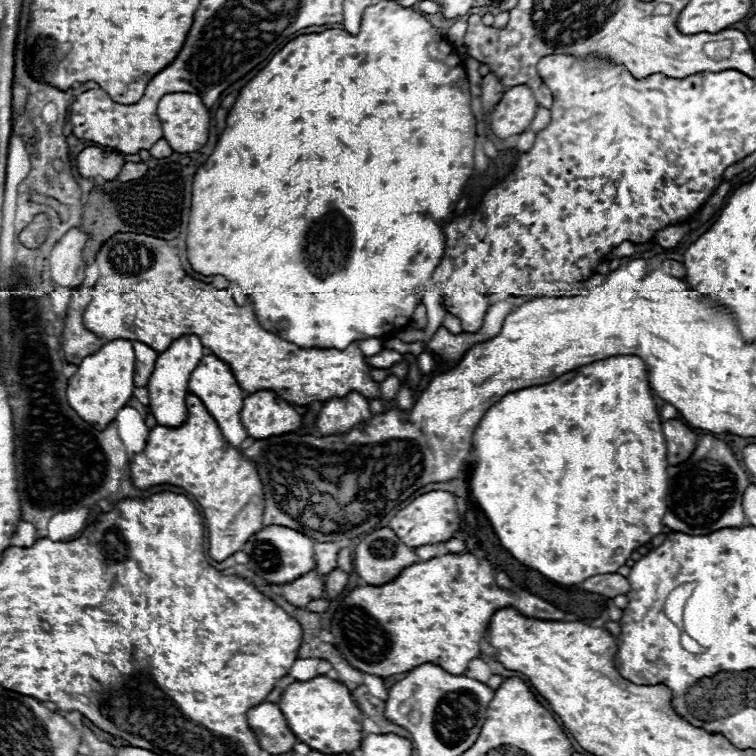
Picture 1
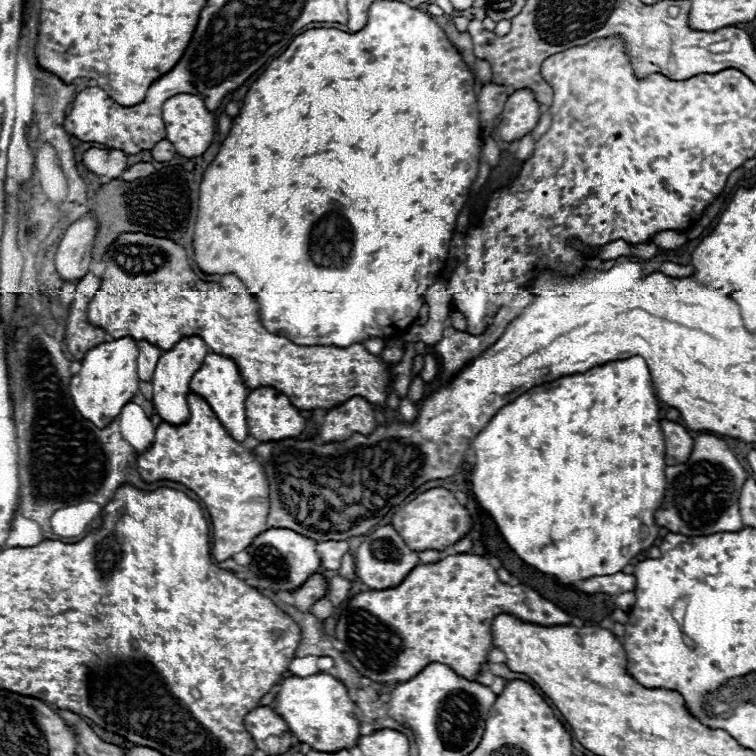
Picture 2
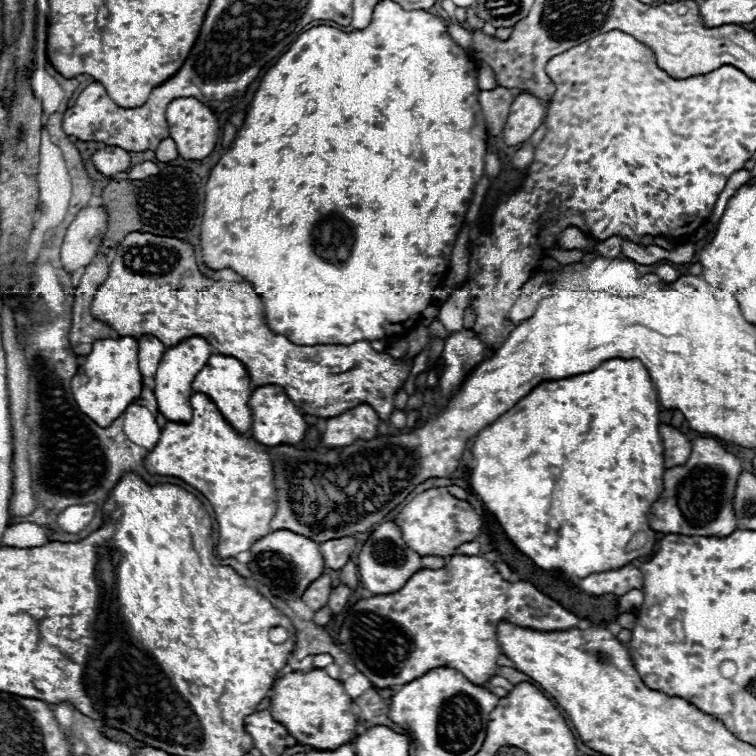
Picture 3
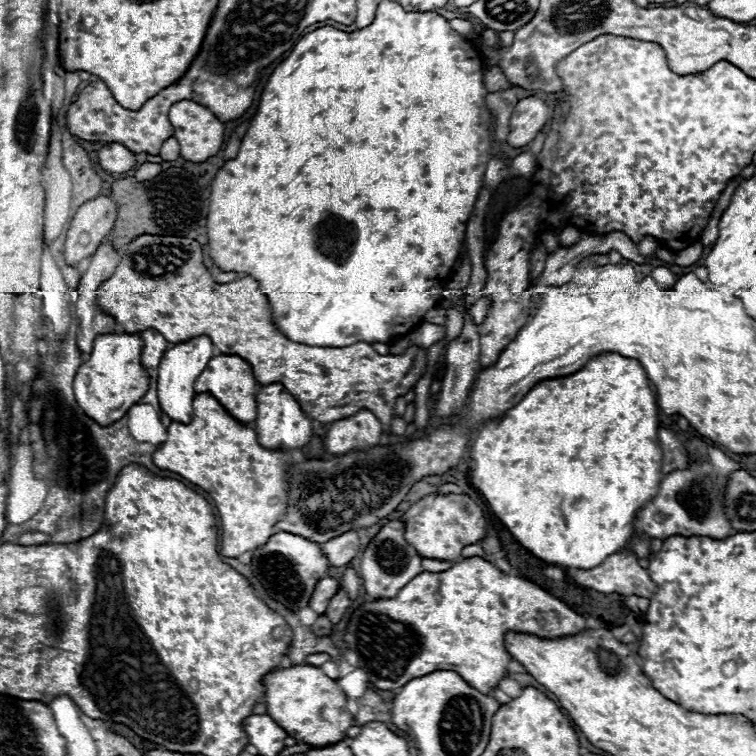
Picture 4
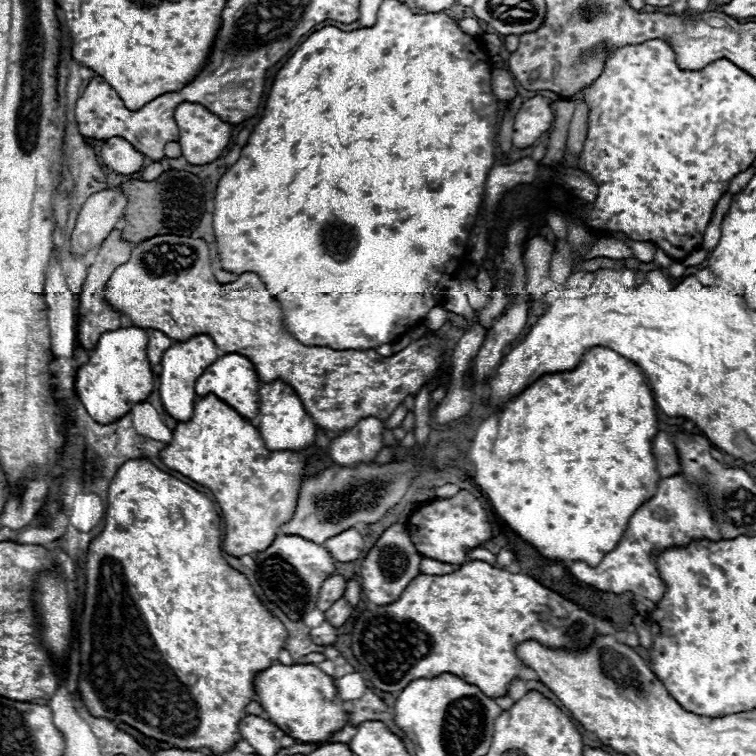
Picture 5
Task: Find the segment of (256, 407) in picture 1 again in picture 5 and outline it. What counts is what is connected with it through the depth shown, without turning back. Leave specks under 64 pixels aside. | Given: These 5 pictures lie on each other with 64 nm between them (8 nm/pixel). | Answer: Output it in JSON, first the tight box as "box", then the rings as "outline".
{"box":[258,380,316,450],"outline":[[[282,380],[262,384],[258,390],[260,412],[258,412],[258,430],[264,438],[264,444],[270,450],[304,450],[310,448],[316,440],[316,424],[306,412],[296,390]]]}

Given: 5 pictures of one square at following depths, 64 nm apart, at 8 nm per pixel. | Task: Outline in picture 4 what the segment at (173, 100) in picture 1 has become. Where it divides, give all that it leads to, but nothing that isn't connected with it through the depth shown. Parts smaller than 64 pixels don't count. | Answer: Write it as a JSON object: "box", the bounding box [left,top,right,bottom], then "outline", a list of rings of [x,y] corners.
{"box":[168,100,226,162],"outline":[[[182,100],[170,108],[168,118],[174,126],[174,138],[180,144],[180,156],[184,160],[204,162],[220,152],[226,128],[206,106]]]}

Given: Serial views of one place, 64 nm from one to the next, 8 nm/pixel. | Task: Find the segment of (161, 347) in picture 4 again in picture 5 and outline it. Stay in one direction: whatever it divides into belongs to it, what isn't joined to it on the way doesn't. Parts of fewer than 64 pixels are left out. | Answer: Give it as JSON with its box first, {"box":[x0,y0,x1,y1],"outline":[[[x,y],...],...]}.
{"box":[146,328,172,366],"outline":[[[146,328],[146,334],[148,334],[148,360],[154,366],[162,360],[162,354],[172,346],[172,340],[164,332],[154,328]]]}

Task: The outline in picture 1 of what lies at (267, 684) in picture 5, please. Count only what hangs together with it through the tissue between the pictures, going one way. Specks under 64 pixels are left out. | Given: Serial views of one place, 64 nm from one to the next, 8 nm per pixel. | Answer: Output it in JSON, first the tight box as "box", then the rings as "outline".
{"box":[278,676,362,754],"outline":[[[316,676],[306,682],[292,682],[284,688],[278,700],[278,708],[284,714],[294,736],[308,744],[312,750],[324,754],[352,752],[362,742],[362,712],[350,696],[350,690],[328,676]]]}

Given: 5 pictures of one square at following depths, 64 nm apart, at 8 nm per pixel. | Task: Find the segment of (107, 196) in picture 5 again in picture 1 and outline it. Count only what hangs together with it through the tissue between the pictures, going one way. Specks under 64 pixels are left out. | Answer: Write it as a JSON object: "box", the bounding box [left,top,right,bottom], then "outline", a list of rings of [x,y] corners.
{"box":[50,228,86,288],"outline":[[[70,228],[50,254],[50,272],[58,288],[78,288],[84,280],[82,248],[86,244],[86,232],[82,228]]]}

